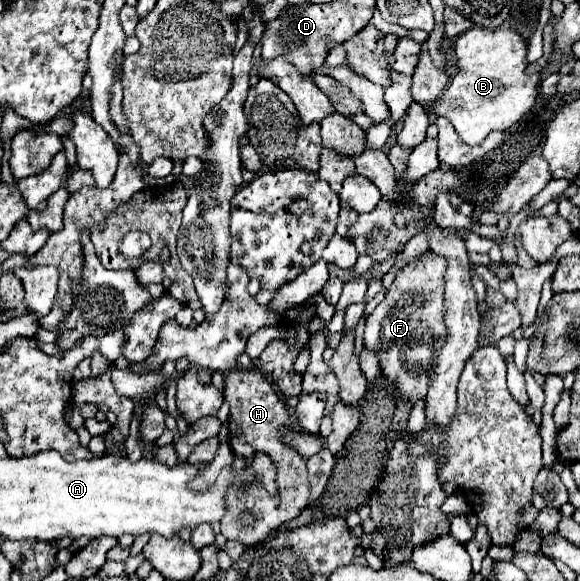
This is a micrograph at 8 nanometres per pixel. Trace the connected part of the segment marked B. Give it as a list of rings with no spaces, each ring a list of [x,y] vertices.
[[[470,28],[454,40],[452,56],[456,74],[442,96],[430,106],[434,116],[444,116],[468,146],[478,146],[494,130],[508,130],[536,102],[540,76],[526,74],[526,40],[508,28]]]

